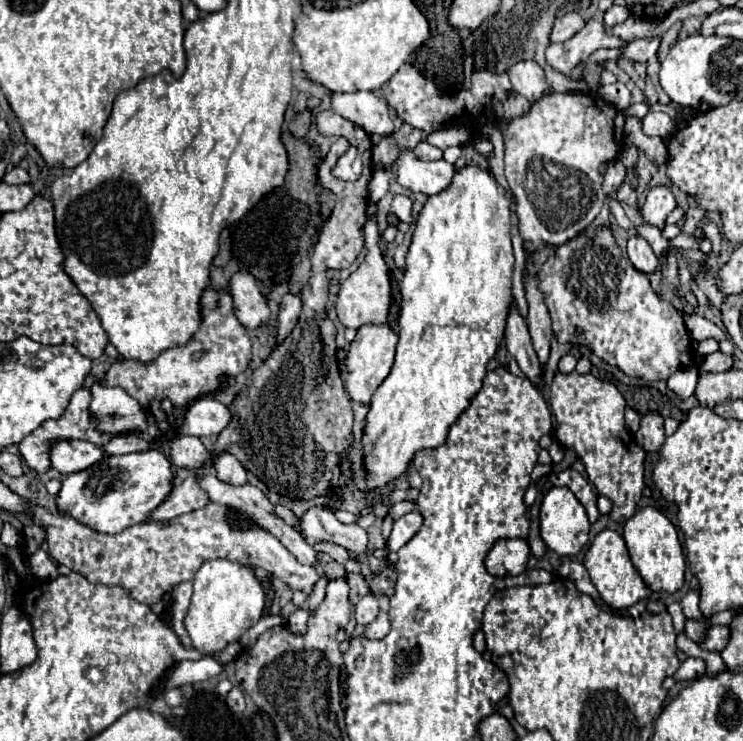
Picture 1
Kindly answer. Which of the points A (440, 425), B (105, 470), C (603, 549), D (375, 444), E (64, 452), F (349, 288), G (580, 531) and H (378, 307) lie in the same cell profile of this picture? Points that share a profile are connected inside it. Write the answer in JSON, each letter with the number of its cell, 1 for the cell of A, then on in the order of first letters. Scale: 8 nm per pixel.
{"A":1,"B":2,"C":3,"D":1,"E":4,"F":5,"G":6,"H":5}

